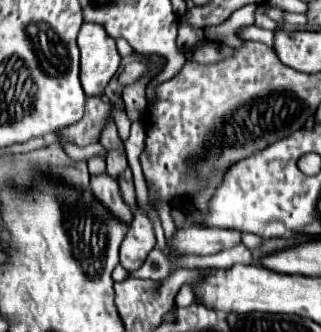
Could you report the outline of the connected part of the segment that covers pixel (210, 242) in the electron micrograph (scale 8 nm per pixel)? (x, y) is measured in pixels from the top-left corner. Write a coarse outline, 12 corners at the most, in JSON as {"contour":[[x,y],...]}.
{"contour":[[186,226],[170,248],[218,254],[242,242],[240,230]]}

